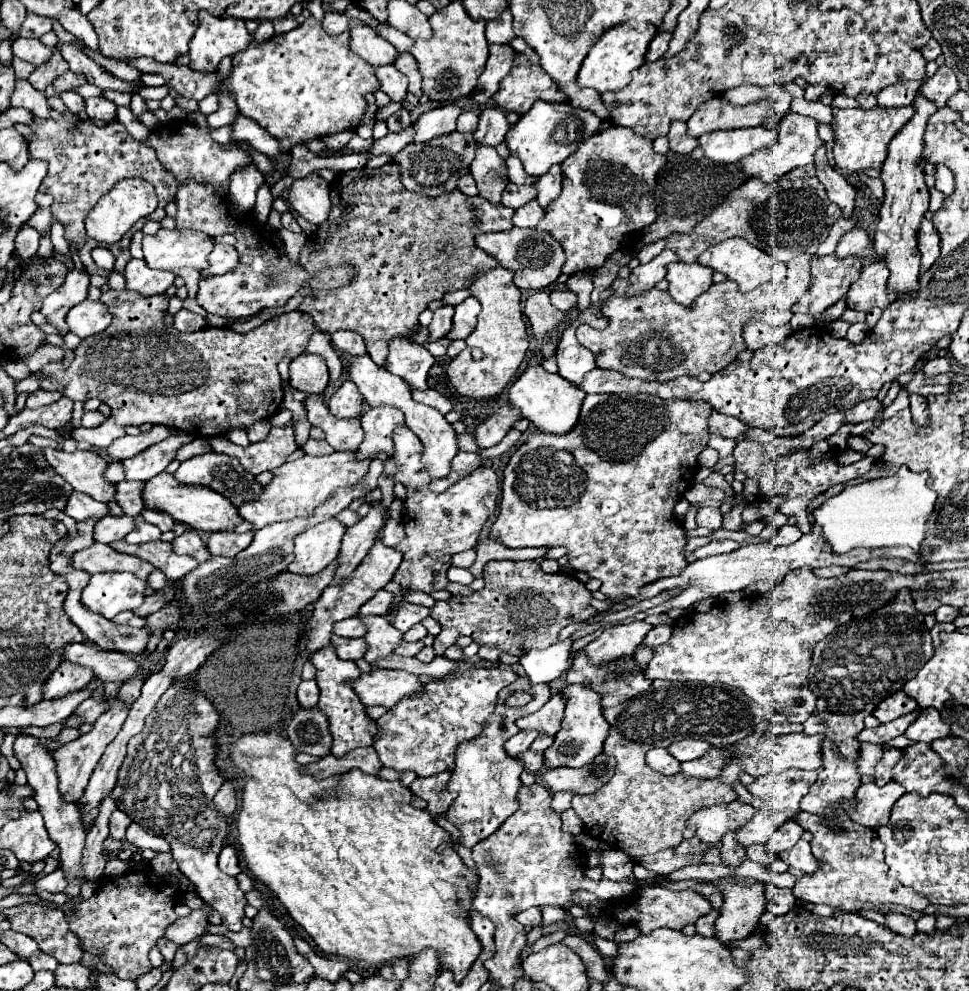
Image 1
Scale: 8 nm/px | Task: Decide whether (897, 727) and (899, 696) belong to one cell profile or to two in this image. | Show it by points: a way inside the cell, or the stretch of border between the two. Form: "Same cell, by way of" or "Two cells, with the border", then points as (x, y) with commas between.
Two cells, with the border (881, 724), (889, 723), (890, 721), (897, 719), (898, 717), (907, 715), (908, 713), (917, 710)

